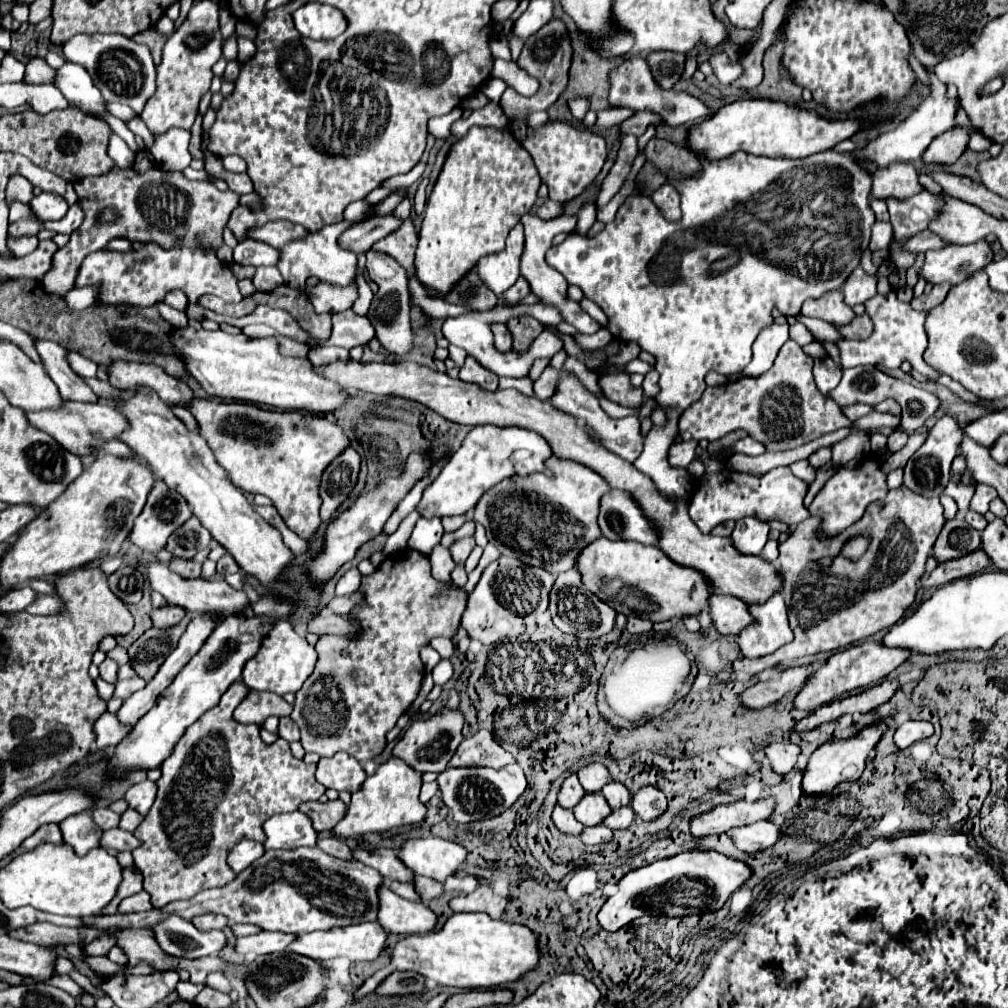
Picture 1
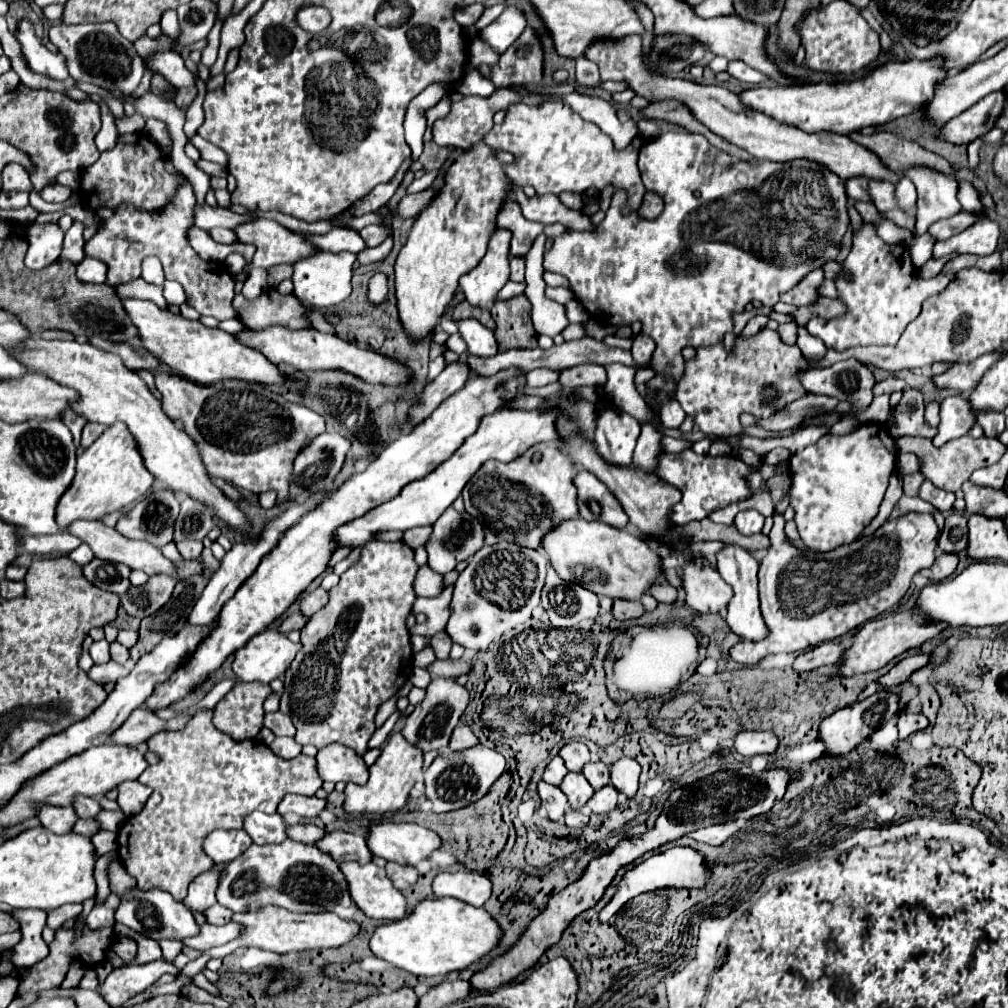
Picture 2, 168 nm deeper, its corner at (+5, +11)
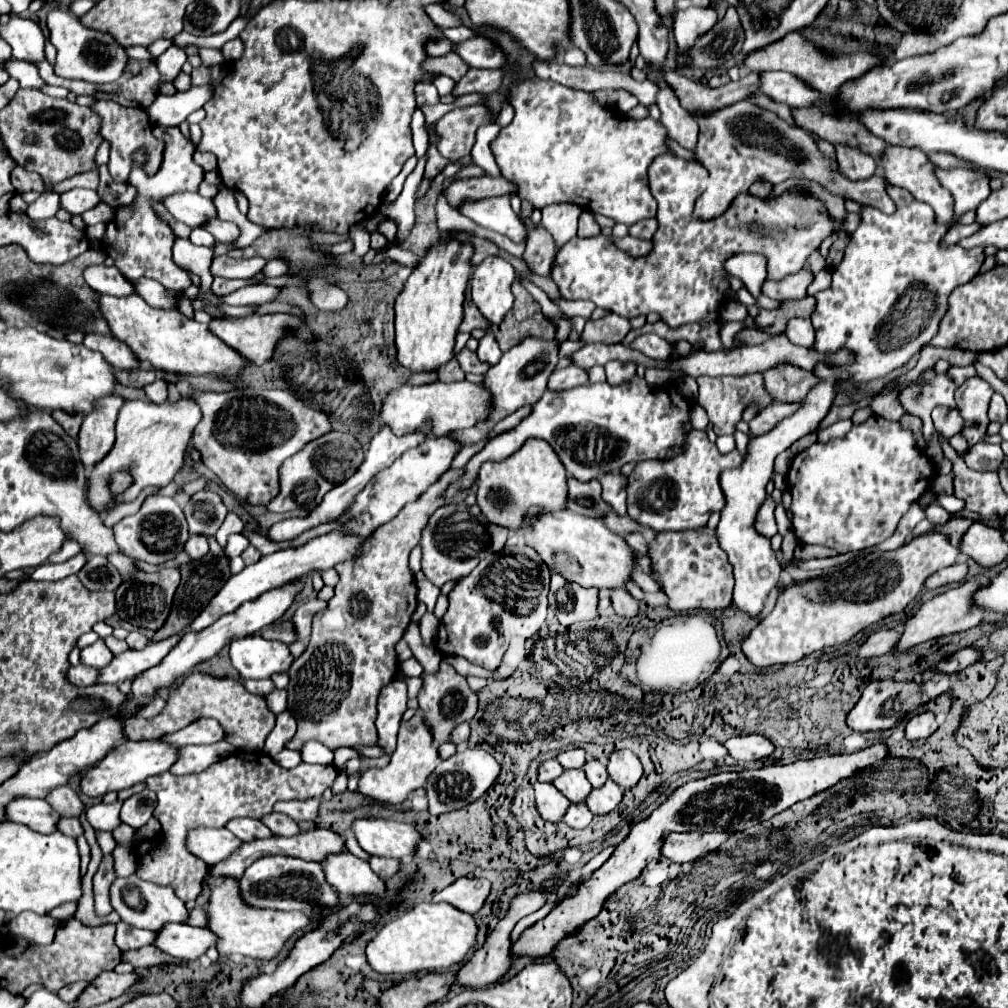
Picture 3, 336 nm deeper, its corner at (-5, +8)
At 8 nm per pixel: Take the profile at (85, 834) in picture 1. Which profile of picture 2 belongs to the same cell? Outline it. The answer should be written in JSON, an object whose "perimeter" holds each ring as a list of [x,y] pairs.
{"perimeter":[[[39,805],[35,807],[35,817],[39,817],[41,825],[49,829],[51,833],[69,833],[69,827],[73,827],[73,819],[77,817],[73,807],[53,807],[53,805]]]}

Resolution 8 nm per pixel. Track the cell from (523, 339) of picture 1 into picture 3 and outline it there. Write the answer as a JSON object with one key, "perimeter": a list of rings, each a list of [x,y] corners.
{"perimeter":[[[519,282],[513,284],[513,296],[513,308],[507,312],[507,316],[497,328],[493,326],[493,334],[499,342],[499,348],[507,352],[509,348],[523,342],[523,338],[529,336],[551,342],[551,338],[555,338],[555,326],[547,322],[547,318],[541,312],[541,306],[533,302],[533,296],[529,296],[529,292]]]}

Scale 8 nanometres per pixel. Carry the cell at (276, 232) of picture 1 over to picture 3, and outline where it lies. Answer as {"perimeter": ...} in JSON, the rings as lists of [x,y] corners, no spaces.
{"perimeter":[[[191,192],[169,196],[165,200],[165,208],[175,216],[175,220],[191,228],[201,228],[203,222],[207,222],[207,218],[217,218],[217,208],[213,200]]]}

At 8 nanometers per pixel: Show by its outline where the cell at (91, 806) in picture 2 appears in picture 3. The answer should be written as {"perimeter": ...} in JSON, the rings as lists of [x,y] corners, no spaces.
{"perimeter":[[[61,786],[57,790],[51,790],[47,794],[47,802],[61,816],[81,816],[87,810],[87,806],[81,802],[81,798],[71,786]]]}

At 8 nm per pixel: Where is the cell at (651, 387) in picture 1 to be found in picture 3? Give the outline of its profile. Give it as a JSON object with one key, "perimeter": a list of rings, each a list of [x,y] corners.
{"perimeter":[[[645,334],[645,336],[639,336],[635,342],[633,342],[633,348],[641,350],[645,356],[649,358],[655,358],[655,360],[665,360],[671,356],[671,346],[667,340],[659,338],[657,334]]]}

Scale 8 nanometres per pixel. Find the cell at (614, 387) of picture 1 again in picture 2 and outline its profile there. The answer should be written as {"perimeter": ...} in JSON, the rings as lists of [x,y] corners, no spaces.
{"perimeter":[[[577,365],[563,369],[559,373],[559,383],[565,389],[577,389],[577,387],[603,387],[605,385],[605,369],[601,365]]]}

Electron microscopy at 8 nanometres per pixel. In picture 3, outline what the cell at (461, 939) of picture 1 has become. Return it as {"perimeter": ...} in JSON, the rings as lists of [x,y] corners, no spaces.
{"perimeter":[[[423,902],[377,932],[377,936],[367,944],[367,960],[371,968],[381,974],[419,976],[427,972],[447,972],[475,946],[477,932],[479,928],[471,914],[455,910],[455,906],[447,902]]]}

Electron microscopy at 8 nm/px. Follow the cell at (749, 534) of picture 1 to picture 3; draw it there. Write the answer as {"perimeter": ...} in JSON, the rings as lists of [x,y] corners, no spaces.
{"perimeter":[[[767,498],[759,512],[757,512],[757,518],[755,518],[755,530],[761,532],[763,536],[771,538],[777,534],[777,524],[775,524],[775,516],[773,516],[773,510],[775,510],[775,502],[771,498]]]}

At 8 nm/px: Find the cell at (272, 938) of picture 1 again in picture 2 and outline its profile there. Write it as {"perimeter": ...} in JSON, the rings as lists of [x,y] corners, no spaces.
{"perimeter":[[[203,923],[203,925],[199,925],[199,933],[197,935],[187,937],[181,943],[185,947],[189,947],[189,949],[195,949],[195,951],[207,951],[211,947],[225,945],[229,939],[233,939],[233,935],[237,935],[237,927],[233,927],[231,923],[221,925],[221,927]]]}

